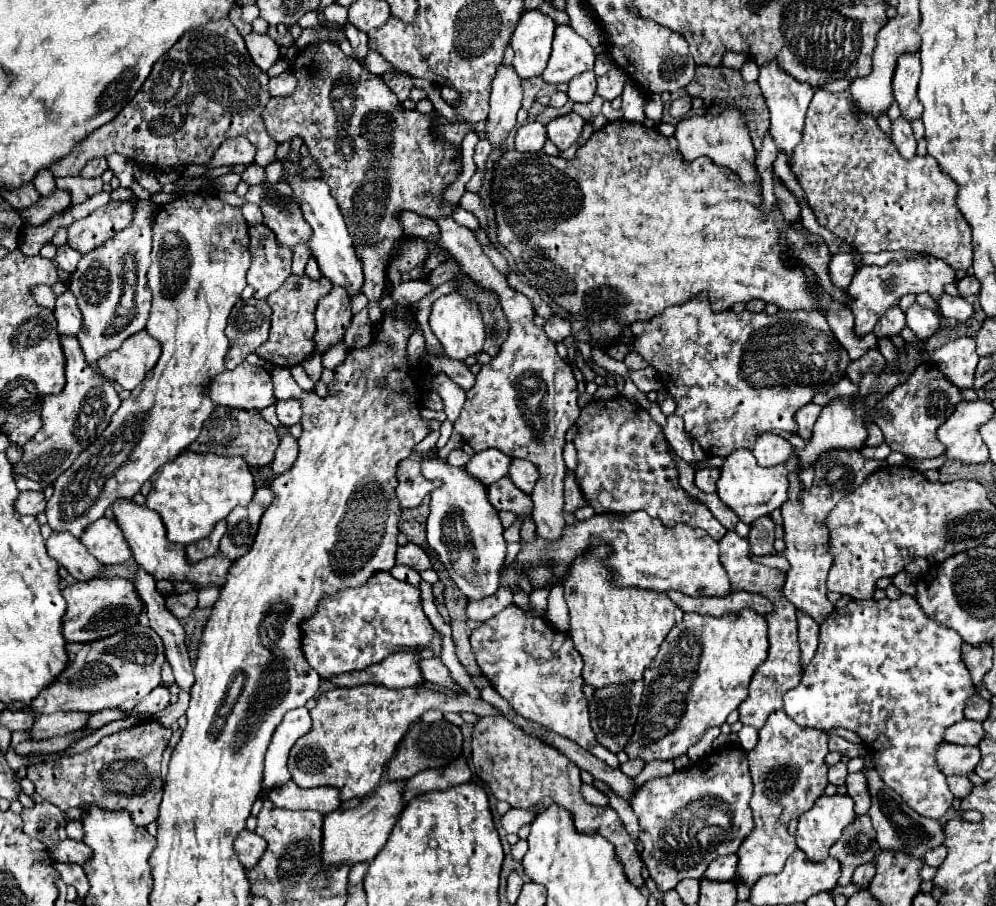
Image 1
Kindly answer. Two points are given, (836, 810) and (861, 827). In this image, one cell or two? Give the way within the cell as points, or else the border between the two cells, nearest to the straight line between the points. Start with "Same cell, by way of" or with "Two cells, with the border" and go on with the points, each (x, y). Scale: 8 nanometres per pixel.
Two cells, with the border (830, 856), (829, 851), (842, 837), (845, 827), (853, 823), (856, 815)

